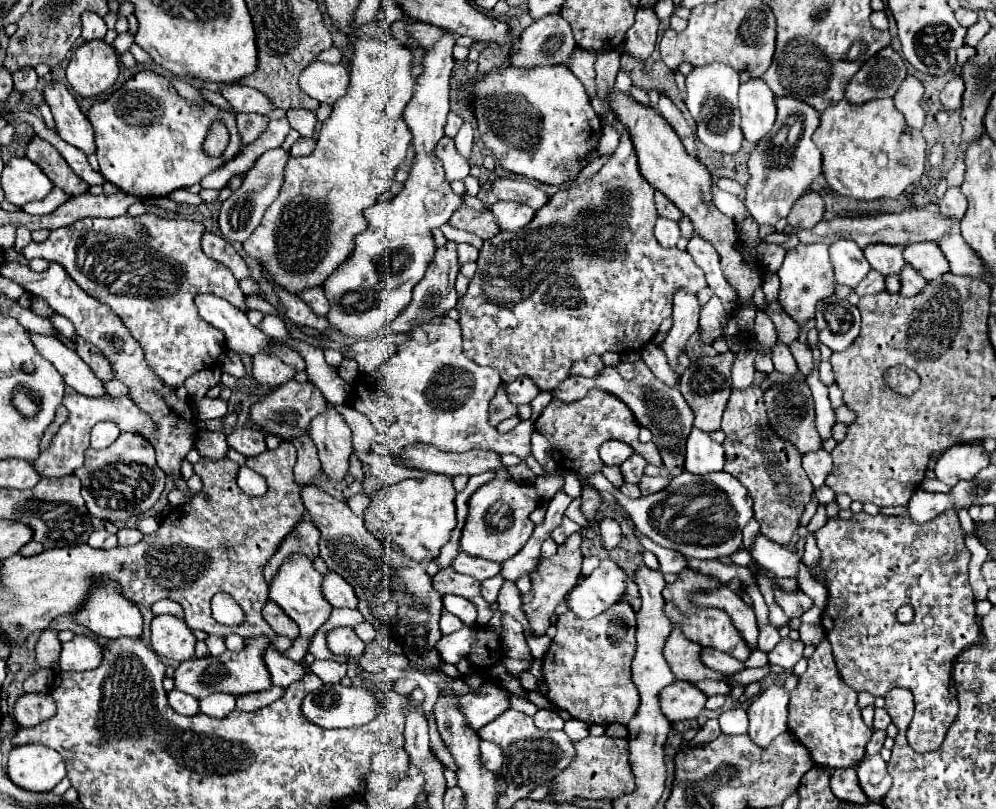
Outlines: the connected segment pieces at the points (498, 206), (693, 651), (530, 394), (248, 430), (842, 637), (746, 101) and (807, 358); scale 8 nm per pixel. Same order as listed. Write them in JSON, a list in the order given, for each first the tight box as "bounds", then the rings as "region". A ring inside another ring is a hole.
[{"bounds":[490,202,534,230],"region":[[[496,202],[490,210],[500,230],[520,230],[534,218],[534,210],[530,210],[530,206],[522,206],[516,202]]]},{"bounds":[664,628,726,682],"region":[[[674,628],[664,644],[664,658],[676,676],[676,680],[684,682],[700,682],[700,680],[726,680],[726,674],[710,670],[700,658],[702,646],[684,638],[684,634]]]},{"bounds":[506,376,540,406],"region":[[[522,376],[522,378],[514,380],[512,384],[508,384],[508,386],[506,386],[506,392],[508,392],[510,400],[512,400],[514,404],[518,404],[518,406],[532,402],[532,400],[540,394],[538,386],[536,386],[534,380],[528,378],[528,376]]]},{"bounds":[228,426,266,458],"region":[[[244,426],[244,428],[234,428],[232,434],[228,436],[230,448],[236,452],[244,454],[246,458],[262,454],[266,450],[266,432],[254,426]]]},{"bounds":[816,510,980,752],"region":[[[948,510],[932,522],[918,524],[908,514],[902,516],[868,516],[866,512],[854,514],[852,520],[828,520],[816,532],[816,542],[822,552],[820,570],[828,586],[828,606],[822,614],[826,638],[832,644],[842,678],[856,692],[870,692],[882,696],[892,688],[906,688],[914,694],[916,712],[907,731],[908,744],[916,752],[932,752],[944,742],[944,736],[958,714],[958,700],[950,696],[950,678],[956,656],[980,640],[976,624],[974,596],[968,584],[970,552],[964,546],[964,534],[958,514]],[[904,604],[914,608],[914,620],[900,624],[896,610]]]},{"bounds":[740,78,776,144],"region":[[[750,78],[740,84],[740,112],[744,138],[756,144],[764,138],[776,122],[774,92],[762,78]]]},{"bounds":[790,340,814,376],"region":[[[796,340],[796,342],[790,344],[790,352],[792,352],[792,356],[794,356],[800,372],[802,372],[804,376],[810,376],[812,370],[814,370],[814,358],[812,358],[810,348],[808,348],[806,344],[802,344],[802,342]]]}]

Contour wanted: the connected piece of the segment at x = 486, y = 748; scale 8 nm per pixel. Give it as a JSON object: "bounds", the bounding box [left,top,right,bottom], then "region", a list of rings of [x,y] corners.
{"bounds":[480,742,504,772],"region":[[[480,742],[480,750],[482,750],[482,762],[486,762],[486,768],[490,772],[498,772],[504,764],[504,752],[502,746],[496,742]]]}

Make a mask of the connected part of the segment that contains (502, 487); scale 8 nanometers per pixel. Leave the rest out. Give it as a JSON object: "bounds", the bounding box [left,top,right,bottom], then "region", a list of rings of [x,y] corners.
{"bounds":[460,480,538,564],"region":[[[490,480],[480,486],[468,500],[468,520],[462,530],[460,548],[476,558],[486,558],[502,564],[504,560],[518,554],[518,550],[528,542],[534,532],[534,524],[528,518],[538,506],[538,494],[532,484],[518,484],[514,480]]]}

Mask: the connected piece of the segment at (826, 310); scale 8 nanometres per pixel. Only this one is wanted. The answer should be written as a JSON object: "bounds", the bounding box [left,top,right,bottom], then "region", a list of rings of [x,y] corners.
{"bounds":[814,296,860,352],"region":[[[836,296],[818,302],[814,320],[816,330],[820,332],[820,342],[832,352],[846,350],[860,334],[860,310]]]}

